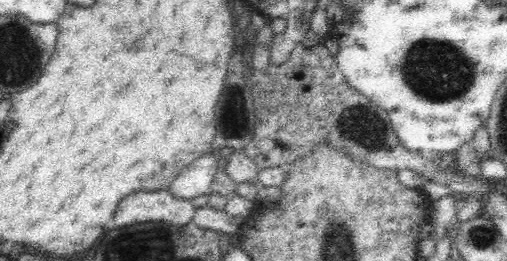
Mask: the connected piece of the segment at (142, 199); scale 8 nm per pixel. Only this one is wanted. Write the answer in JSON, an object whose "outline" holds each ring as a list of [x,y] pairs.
{"outline":[[[168,189],[141,190],[124,197],[114,213],[114,227],[124,227],[144,221],[168,221],[172,225],[187,225],[194,217],[190,200],[174,197]]]}

